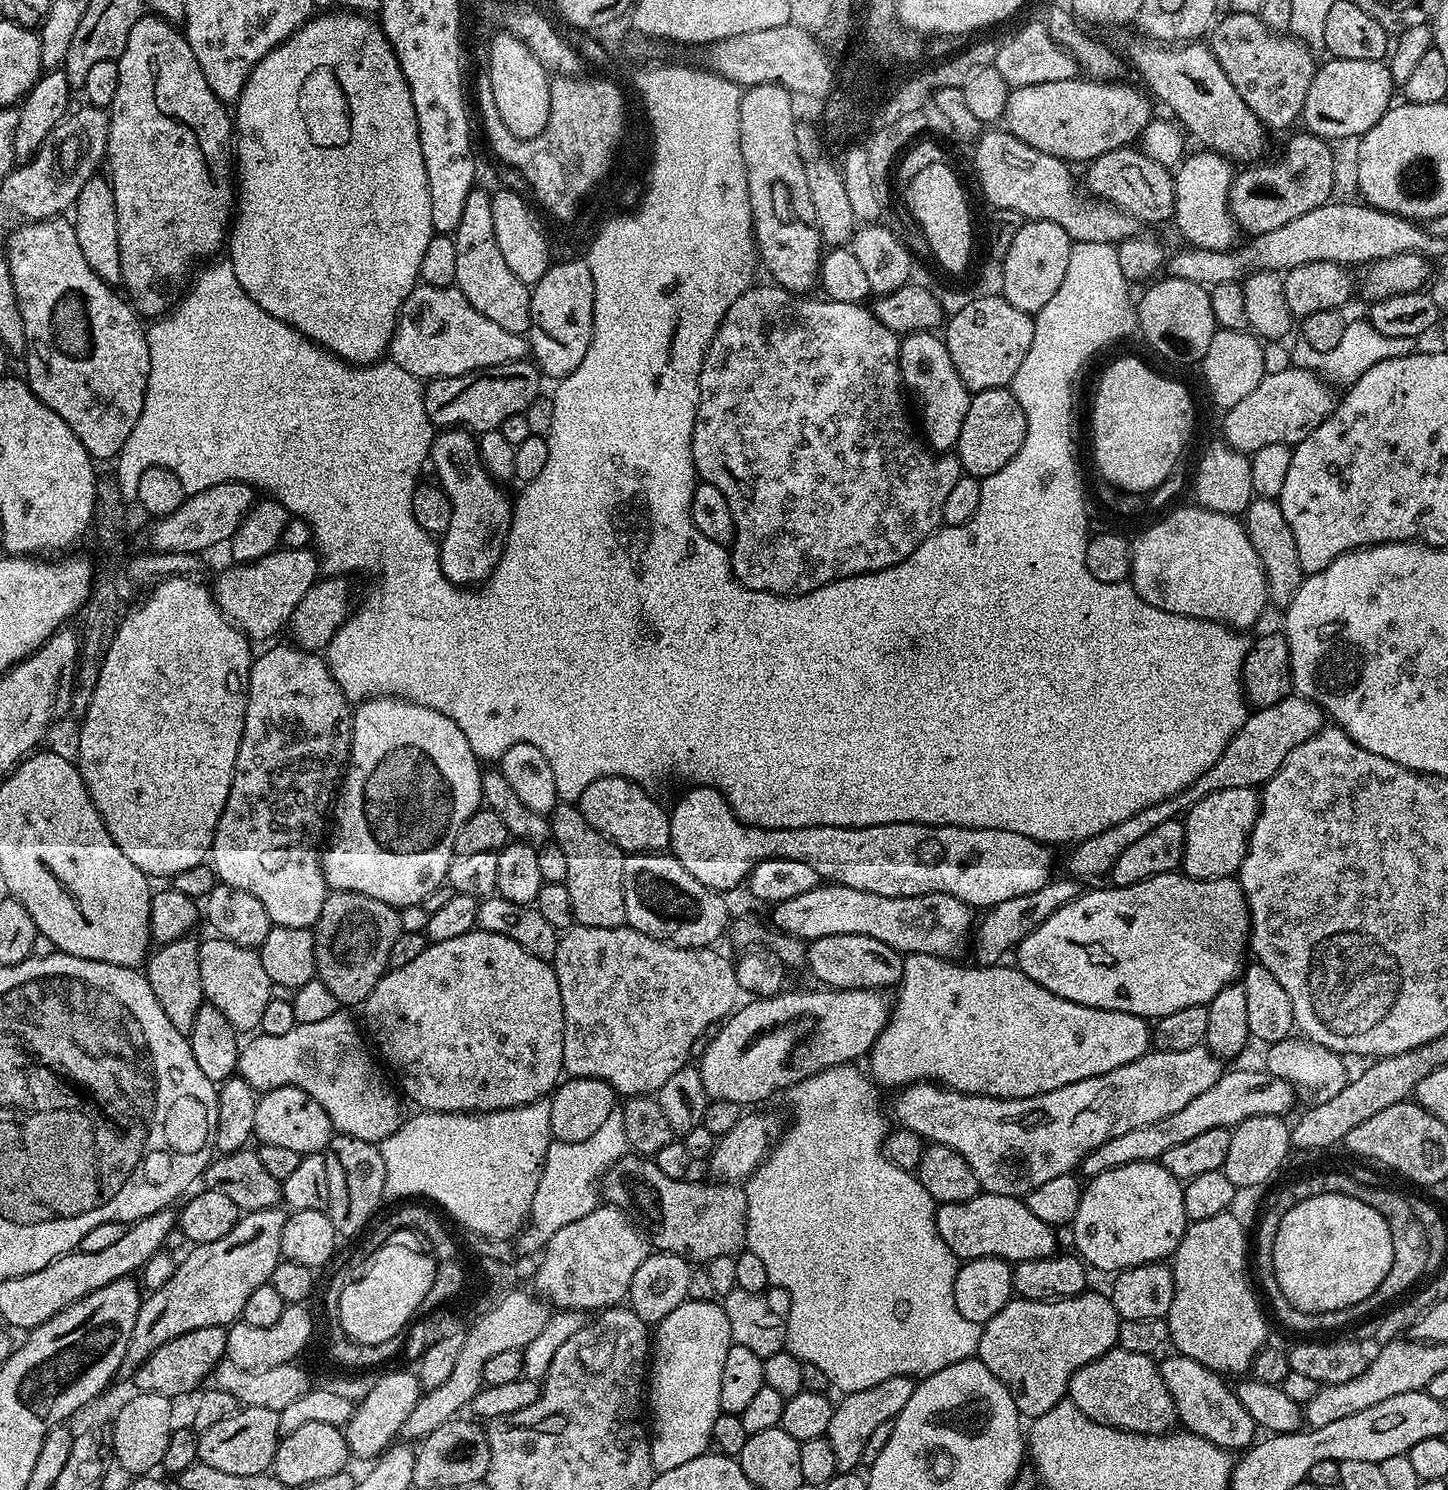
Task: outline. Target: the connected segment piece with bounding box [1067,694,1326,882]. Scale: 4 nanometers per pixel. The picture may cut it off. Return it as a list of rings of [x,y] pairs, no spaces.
[[[1295,694],[1282,698],[1282,702],[1274,706],[1255,709],[1232,735],[1226,750],[1222,750],[1222,758],[1218,758],[1218,762],[1214,762],[1214,766],[1210,766],[1206,774],[1202,774],[1193,784],[1186,786],[1186,790],[1162,802],[1154,802],[1154,806],[1146,806],[1146,810],[1138,810],[1138,814],[1130,814],[1126,822],[1118,822],[1118,826],[1110,826],[1110,830],[1102,830],[1102,834],[1094,838],[1079,841],[1069,851],[1073,852],[1068,856],[1067,875],[1077,881],[1085,882],[1084,880],[1090,879],[1091,876],[1100,876],[1103,872],[1104,875],[1111,873],[1118,854],[1122,854],[1126,846],[1131,846],[1133,842],[1138,842],[1138,838],[1150,834],[1154,826],[1162,826],[1162,822],[1177,819],[1185,810],[1202,802],[1206,794],[1235,788],[1259,789],[1267,784],[1270,778],[1274,778],[1274,774],[1278,774],[1278,770],[1296,746],[1302,746],[1302,742],[1318,734],[1325,724],[1324,709],[1316,705],[1313,700]]]

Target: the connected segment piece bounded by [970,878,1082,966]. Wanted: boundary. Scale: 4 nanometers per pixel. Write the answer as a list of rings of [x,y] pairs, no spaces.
[[[1053,878],[1046,886],[1042,886],[1042,890],[1030,890],[1030,894],[1018,894],[1014,898],[1009,898],[1007,902],[998,902],[998,906],[987,909],[981,915],[984,916],[981,920],[979,917],[970,940],[972,956],[976,959],[973,961],[980,966],[999,965],[1003,961],[1000,959],[1007,954],[1008,948],[1009,952],[1015,949],[1031,932],[1038,930],[1038,926],[1042,926],[1042,922],[1046,922],[1050,914],[1062,910],[1062,906],[1066,906],[1081,895],[1081,885],[1075,879],[1063,879]]]

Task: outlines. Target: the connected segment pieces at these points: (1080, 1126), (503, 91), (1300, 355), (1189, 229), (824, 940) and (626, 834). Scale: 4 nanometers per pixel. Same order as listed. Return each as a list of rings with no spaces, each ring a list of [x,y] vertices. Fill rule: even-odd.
[[[1203,1046],[1194,1050],[1169,1052],[1149,1050],[1142,1058],[1126,1066],[1118,1066],[1118,1070],[1050,1090],[1041,1096],[1017,1100],[972,1096],[968,1092],[956,1092],[935,1082],[909,1084],[895,1093],[896,1101],[892,1104],[891,1115],[894,1120],[896,1115],[895,1123],[899,1127],[914,1130],[914,1134],[921,1136],[925,1142],[945,1144],[950,1146],[950,1150],[962,1154],[962,1158],[970,1162],[970,1170],[974,1170],[974,1178],[978,1178],[983,1191],[1024,1198],[1030,1190],[1042,1186],[1042,1182],[1069,1175],[1082,1163],[1086,1154],[1102,1146],[1102,1142],[1118,1134],[1138,1130],[1138,1126],[1150,1126],[1150,1122],[1158,1122],[1158,1118],[1167,1118],[1169,1114],[1182,1110],[1182,1106],[1198,1098],[1202,1090],[1210,1090],[1210,1086],[1218,1082],[1221,1071],[1220,1059]]]
[[[497,31],[487,45],[486,69],[490,78],[490,90],[494,92],[499,115],[506,122],[506,130],[519,140],[538,138],[550,122],[550,72],[534,56],[529,48],[510,32]]]
[[[1352,318],[1348,320],[1346,331],[1343,332],[1342,339],[1338,341],[1338,346],[1334,346],[1334,350],[1326,350],[1325,352],[1314,350],[1314,346],[1310,346],[1310,342],[1306,342],[1302,338],[1297,339],[1297,344],[1292,348],[1291,363],[1295,367],[1307,368],[1309,372],[1315,372],[1317,376],[1333,385],[1350,386],[1362,374],[1366,374],[1366,370],[1370,370],[1370,366],[1374,366],[1391,356],[1405,356],[1417,351],[1417,348],[1418,340],[1415,336],[1386,338],[1386,334],[1378,334],[1378,330],[1374,330],[1374,326],[1367,318],[1360,318],[1360,320]]]
[[[1207,150],[1196,151],[1200,152],[1194,153],[1193,156],[1191,154],[1185,155],[1174,172],[1174,179],[1176,181],[1174,225],[1176,224],[1177,230],[1188,239],[1185,241],[1191,247],[1227,252],[1237,243],[1236,235],[1238,235],[1236,221],[1228,199],[1228,191],[1232,185],[1232,177],[1234,175],[1234,164],[1227,156],[1219,156],[1217,152],[1209,152]]]
[[[830,934],[811,941],[806,948],[806,965],[816,980],[821,980],[828,990],[889,990],[895,989],[902,978],[904,956],[894,951],[886,942],[878,942],[878,938],[866,938],[866,934]]]
[[[606,775],[595,779],[580,795],[578,807],[586,822],[629,855],[662,852],[670,840],[670,814],[647,793],[648,790],[634,780]]]

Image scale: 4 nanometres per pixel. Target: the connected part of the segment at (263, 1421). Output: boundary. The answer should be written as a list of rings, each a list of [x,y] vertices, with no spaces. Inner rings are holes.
[[[241,1407],[230,1418],[199,1433],[196,1459],[201,1464],[222,1470],[225,1474],[267,1473],[272,1467],[276,1447],[280,1445],[279,1412],[265,1408]]]

